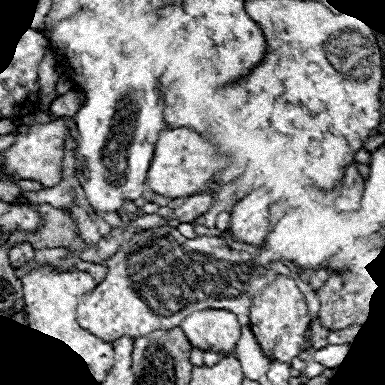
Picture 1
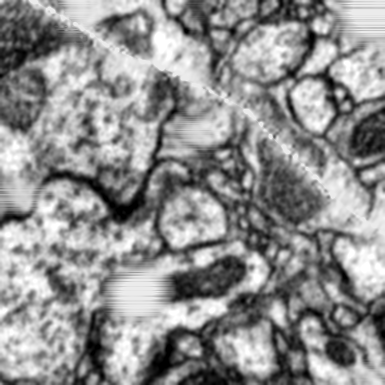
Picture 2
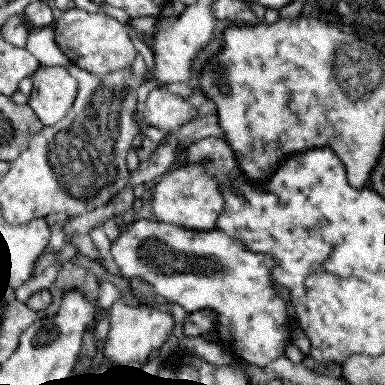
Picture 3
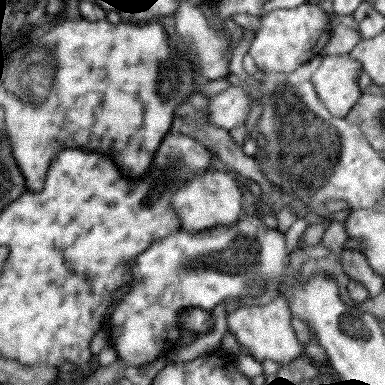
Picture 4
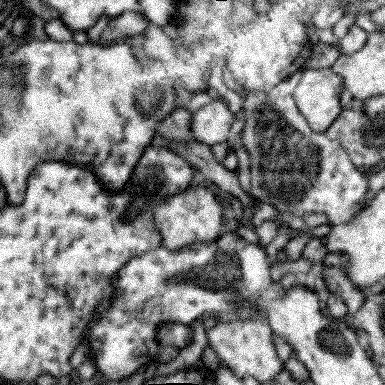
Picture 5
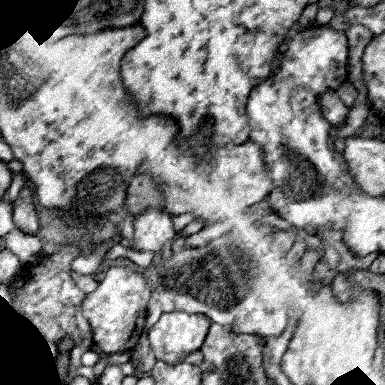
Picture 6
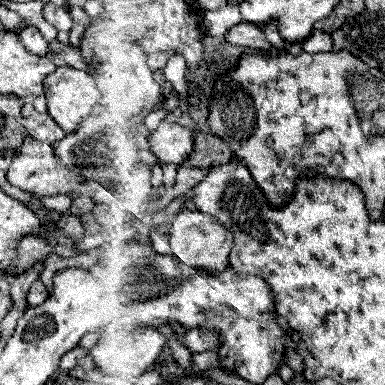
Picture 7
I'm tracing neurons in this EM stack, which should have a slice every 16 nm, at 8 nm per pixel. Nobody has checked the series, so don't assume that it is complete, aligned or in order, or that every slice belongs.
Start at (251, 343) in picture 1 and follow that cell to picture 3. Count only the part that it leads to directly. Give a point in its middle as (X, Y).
(41, 45)

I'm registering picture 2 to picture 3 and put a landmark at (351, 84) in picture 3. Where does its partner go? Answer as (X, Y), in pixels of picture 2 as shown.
(26, 111)

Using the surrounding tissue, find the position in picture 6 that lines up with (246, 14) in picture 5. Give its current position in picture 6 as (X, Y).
(69, 324)

